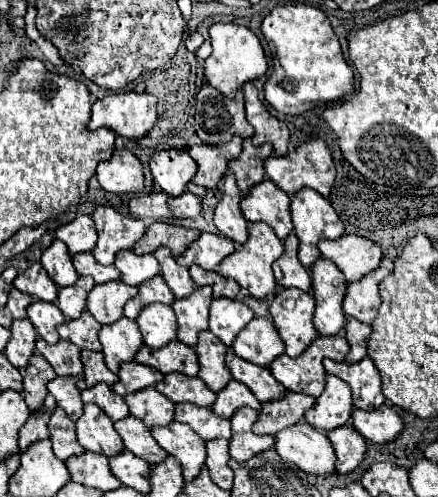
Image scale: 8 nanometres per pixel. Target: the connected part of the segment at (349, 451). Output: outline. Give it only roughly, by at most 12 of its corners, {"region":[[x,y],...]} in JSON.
{"region":[[350,425],[326,433],[336,471],[350,473],[366,453],[364,437]]}

